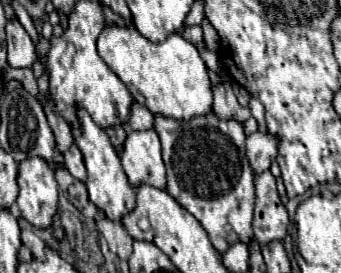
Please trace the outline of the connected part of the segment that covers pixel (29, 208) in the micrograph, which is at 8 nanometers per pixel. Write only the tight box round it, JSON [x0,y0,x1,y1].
[16,158,58,228]

